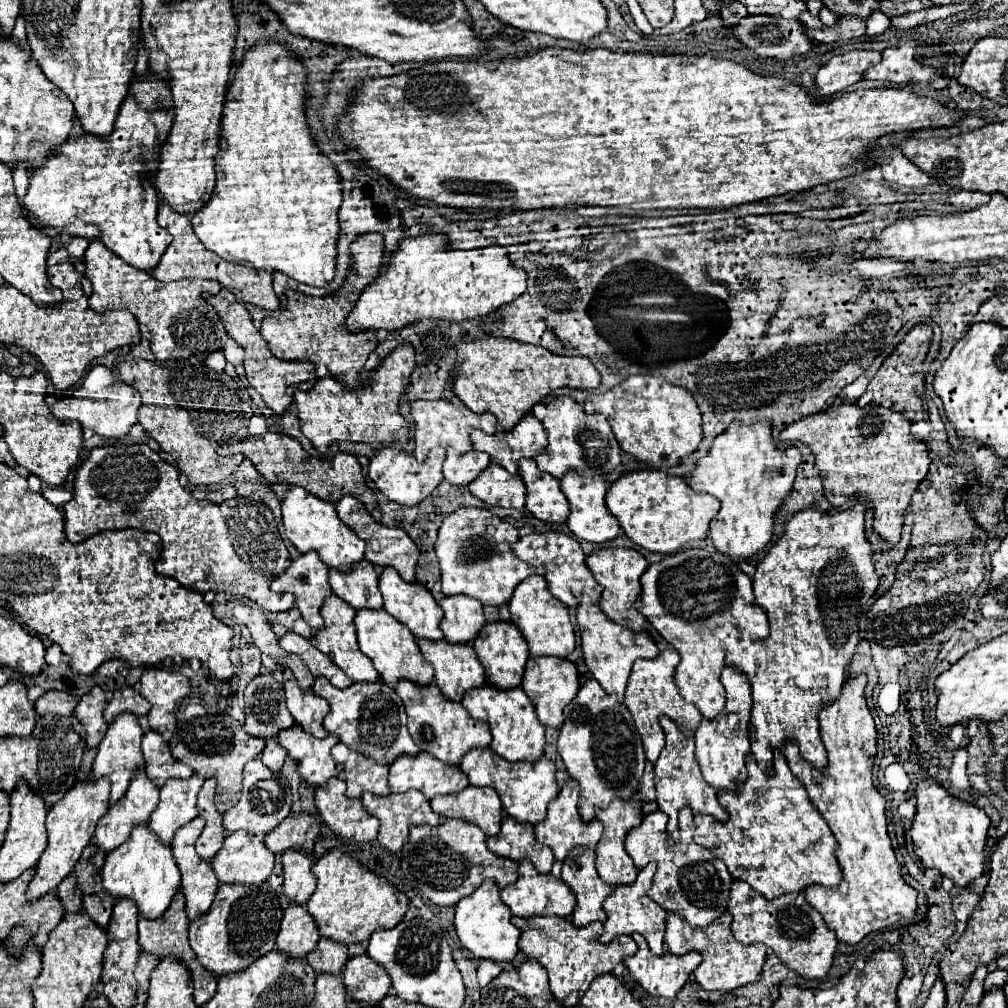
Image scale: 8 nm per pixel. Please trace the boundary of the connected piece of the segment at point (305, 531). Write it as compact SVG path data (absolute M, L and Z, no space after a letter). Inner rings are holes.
M292 486L286 496L282 498L282 520L288 540L300 550L300 552L318 552L320 560L338 570L350 570L352 564L360 562L364 558L364 542L338 518L334 506L330 502L324 502L310 492L306 492L302 486Z

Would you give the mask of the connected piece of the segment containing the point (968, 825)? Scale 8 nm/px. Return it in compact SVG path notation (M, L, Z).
M934 778L922 780L916 786L916 816L912 820L910 836L914 854L924 868L936 868L948 876L956 886L972 884L984 872L984 846L990 828L990 818L984 810L950 796Z

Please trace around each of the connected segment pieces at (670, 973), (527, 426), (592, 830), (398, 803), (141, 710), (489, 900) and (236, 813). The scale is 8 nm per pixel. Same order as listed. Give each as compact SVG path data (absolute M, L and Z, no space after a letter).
M634 934L632 938L634 938L636 944L638 944L638 952L636 952L634 956L626 956L626 958L624 958L624 964L626 964L626 968L630 970L632 978L634 978L648 994L652 994L652 996L662 996L662 998L668 998L668 1000L676 998L676 994L678 994L678 992L682 990L682 986L686 984L690 972L702 962L702 956L700 956L698 952L694 952L694 950L690 950L688 954L682 954L682 956L676 956L676 954L672 954L672 952L664 952L664 954L656 956L656 954L652 954L652 950L648 948L646 940L644 940L640 934Z
M528 412L508 432L498 430L494 434L486 434L482 430L474 430L472 444L476 450L490 454L490 458L508 472L516 474L518 460L536 458L542 454L542 450L546 450L546 430L542 422L532 412Z
M568 780L558 798L552 800L548 804L548 816L544 822L536 824L536 838L540 844L544 846L550 846L556 860L564 860L566 854L572 850L572 848L596 848L600 836L602 836L602 822L600 820L592 820L592 822L584 822L578 814L578 794L580 794L580 784L576 784L576 780Z
M408 790L404 794L388 794L388 796L376 796L368 792L362 796L362 804L372 816L380 820L378 842L382 844L384 850L390 850L390 852L402 850L404 842L408 840L408 830L412 824L430 824L430 826L440 824L440 816L436 816L434 810L430 808L430 800L424 798L424 794L420 794L418 790Z
M122 686L114 692L114 698L108 702L104 710L104 718L106 722L112 722L122 712L132 712L136 716L142 716L148 714L148 710L150 710L150 702L144 700L144 696L134 686Z
M484 880L474 894L470 894L468 898L462 898L456 904L454 926L462 946L468 948L476 958L510 962L518 952L518 938L520 938L520 930L510 922L510 918L512 918L512 912L500 900L500 888L496 886L496 880Z
M254 758L244 768L244 782L242 782L242 796L234 808L230 808L224 814L224 828L226 832L236 830L248 830L252 834L266 836L270 830L274 830L292 810L292 792L290 784L284 778L284 786L278 782L278 776L272 774L260 758Z

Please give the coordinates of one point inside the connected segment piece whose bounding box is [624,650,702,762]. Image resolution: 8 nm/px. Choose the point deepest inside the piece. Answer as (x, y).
(651, 693)

